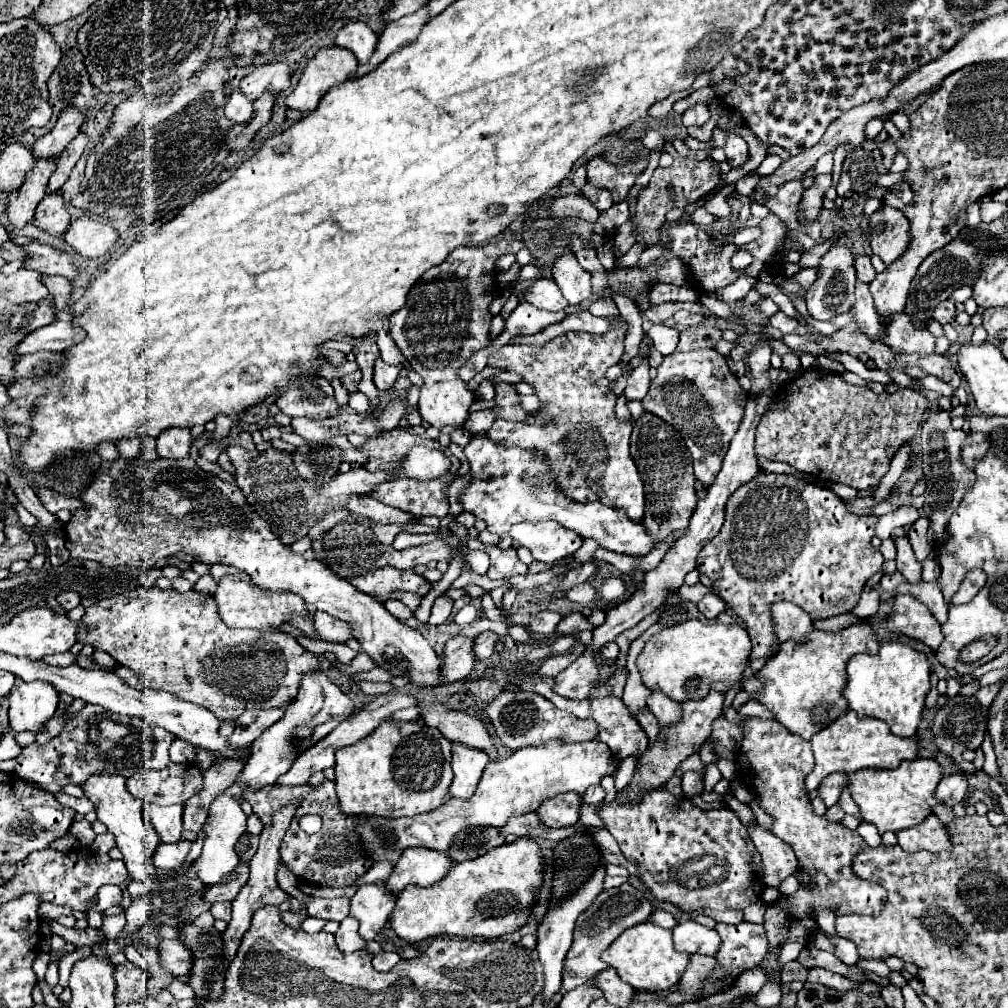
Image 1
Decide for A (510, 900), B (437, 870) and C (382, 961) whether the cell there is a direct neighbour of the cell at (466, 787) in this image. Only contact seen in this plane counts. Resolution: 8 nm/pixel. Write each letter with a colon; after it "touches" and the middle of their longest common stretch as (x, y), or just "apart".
A: apart
B: apart
C: apart

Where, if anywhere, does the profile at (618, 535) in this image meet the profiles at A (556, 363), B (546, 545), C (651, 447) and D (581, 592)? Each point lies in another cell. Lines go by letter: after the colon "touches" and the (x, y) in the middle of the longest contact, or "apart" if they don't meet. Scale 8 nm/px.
A: touches (555, 480)
B: touches (549, 521)
C: touches (649, 532)
D: apart

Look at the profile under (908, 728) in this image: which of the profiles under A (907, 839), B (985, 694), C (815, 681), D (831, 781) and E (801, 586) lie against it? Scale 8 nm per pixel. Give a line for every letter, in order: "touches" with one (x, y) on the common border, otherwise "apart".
A: apart
B: apart
C: touches (846, 671)
D: apart
E: apart

